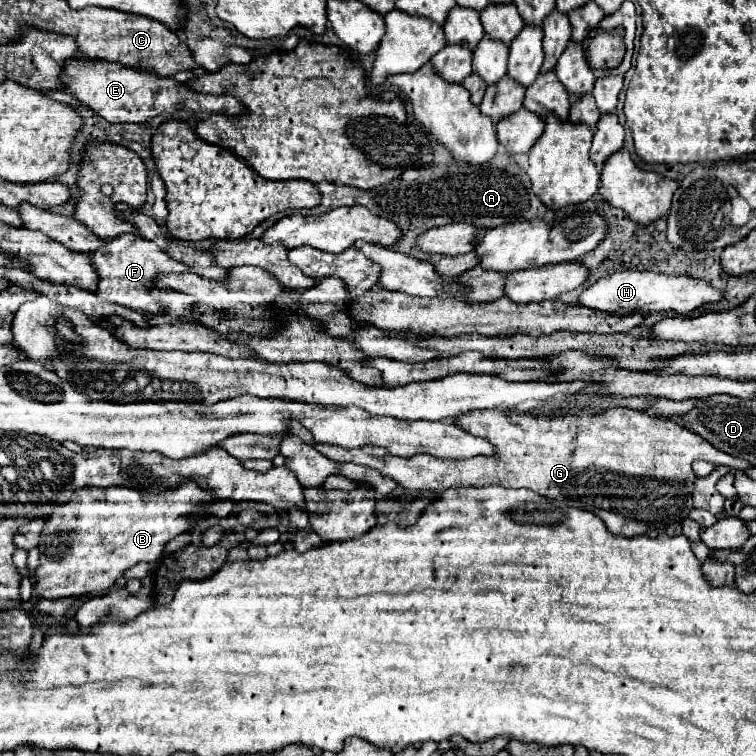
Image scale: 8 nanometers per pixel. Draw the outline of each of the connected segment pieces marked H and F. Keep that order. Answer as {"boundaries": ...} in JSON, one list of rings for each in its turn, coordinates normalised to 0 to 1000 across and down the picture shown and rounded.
{"boundaries":[[[[811,360],[800,368],[792,368],[787,376],[774,381],[766,394],[766,402],[787,410],[800,410],[811,415],[861,415],[861,413],[896,413],[911,418],[917,410],[938,402],[951,399],[956,394],[954,386],[940,381],[930,370],[919,370],[911,365],[882,365],[869,360]]],[[[157,310],[149,317],[139,317],[136,325],[126,333],[115,336],[131,370],[128,370],[128,384],[123,386],[128,394],[152,399],[184,413],[194,415],[208,415],[216,413],[218,405],[197,392],[197,381],[205,378],[205,365],[210,360],[250,360],[250,354],[239,347],[231,347],[224,341],[216,331],[210,331],[202,320],[187,315],[184,310]]]]}

